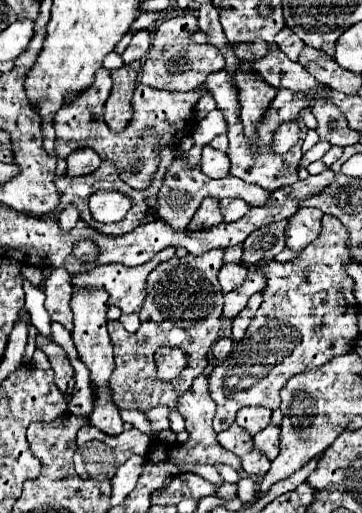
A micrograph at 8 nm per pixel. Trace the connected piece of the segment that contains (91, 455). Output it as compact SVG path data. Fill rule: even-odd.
M91 424L83 426L77 434L77 452L75 452L75 470L81 478L91 478L91 480L109 480L113 478L115 470L125 464L133 454L145 454L149 450L151 436L131 428L119 436L105 436Z

